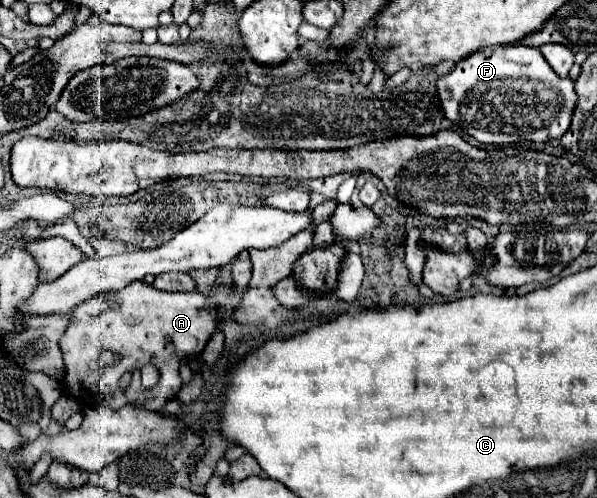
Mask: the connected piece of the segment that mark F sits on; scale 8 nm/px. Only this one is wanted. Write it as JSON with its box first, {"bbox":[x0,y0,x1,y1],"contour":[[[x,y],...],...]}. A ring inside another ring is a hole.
{"bbox":[437,45,577,145],"contour":[[[521,45],[475,51],[461,59],[451,73],[439,77],[437,89],[445,117],[455,125],[467,127],[473,139],[487,145],[561,139],[577,107],[573,81],[569,77],[559,77],[539,49]],[[515,81],[521,81],[519,89],[515,89]]]}

